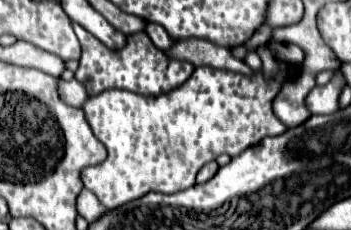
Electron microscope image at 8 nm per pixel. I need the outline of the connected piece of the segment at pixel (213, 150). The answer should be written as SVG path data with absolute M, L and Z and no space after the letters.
M279 62L279 72L273 78L265 78L263 72L253 72L251 76L247 76L202 66L195 68L191 78L183 82L183 86L159 96L143 96L129 90L107 90L97 96L91 96L89 100L85 100L81 110L93 134L105 144L107 158L97 166L83 168L83 186L91 190L97 196L97 200L109 210L119 208L131 200L137 200L147 192L175 194L185 188L191 188L195 184L199 168L215 160L219 154L237 156L245 148L255 146L261 138L275 136L287 130L285 124L273 112L273 100L283 88L283 84L289 82L295 73L295 66L287 62Z

